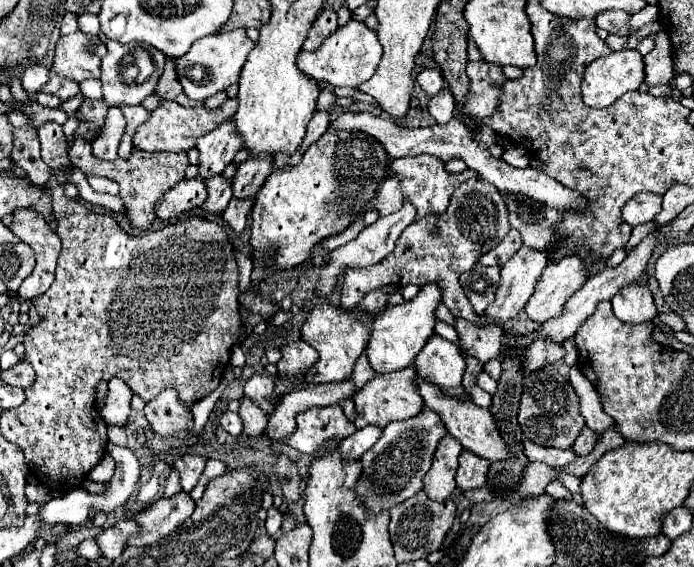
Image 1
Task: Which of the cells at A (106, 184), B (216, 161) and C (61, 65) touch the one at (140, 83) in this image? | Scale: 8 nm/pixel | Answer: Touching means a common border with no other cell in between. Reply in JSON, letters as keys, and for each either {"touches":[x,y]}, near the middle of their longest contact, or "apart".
{"A":"apart","B":"apart","C":{"touches":[100,60]}}

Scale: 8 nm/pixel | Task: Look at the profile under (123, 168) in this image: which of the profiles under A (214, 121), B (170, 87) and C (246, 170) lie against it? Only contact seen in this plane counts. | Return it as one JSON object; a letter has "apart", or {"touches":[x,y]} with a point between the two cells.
{"A":{"touches":[157,152]},"B":"apart","C":"apart"}

